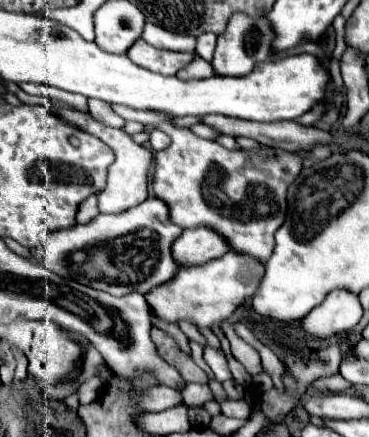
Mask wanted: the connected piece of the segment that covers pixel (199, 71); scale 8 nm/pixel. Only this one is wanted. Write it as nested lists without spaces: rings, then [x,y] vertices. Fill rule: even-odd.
[[[195,59],[193,63],[189,63],[185,69],[181,69],[177,75],[181,75],[183,79],[203,79],[209,75],[215,75],[213,67],[209,61],[205,59]]]

